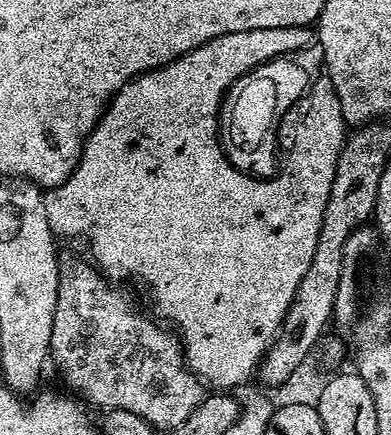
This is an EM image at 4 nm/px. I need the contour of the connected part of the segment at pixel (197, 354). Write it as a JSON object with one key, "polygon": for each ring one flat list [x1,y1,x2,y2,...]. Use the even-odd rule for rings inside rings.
{"polygon":[[304,25,299,27,263,27,255,31,231,31,195,47,179,59,167,63,162,69,150,69,147,78,128,81,122,92,114,93,113,100,107,107,110,111,117,111,119,115,123,113,125,119,129,119,129,123,127,121,121,123,121,127,119,127,121,133,113,133,113,129,117,129,117,127,111,127,113,157,105,157,105,133,94,133,97,136,97,157,89,157,89,173,72,173,63,184,58,185,44,198,47,219,58,238,82,237,89,244,89,253,94,257,92,260,95,262,96,268,110,282,121,283,124,277,133,276,138,277,149,288,150,295,157,297,153,301,154,307,157,308,158,314,156,313,156,316,158,318,166,317,166,319,161,319,168,322,179,334,189,368,192,369,195,376,201,378,206,386,214,385,212,388,217,391,232,391,237,384,252,382,265,354,269,352,270,345,277,340,277,334,281,332,281,325,295,299,295,293,299,291,299,285,303,283,303,277,307,275,307,269,311,267,311,259,315,259,319,231,323,227,323,211,327,211,331,183,335,183,339,155,347,136,347,126,343,119,343,111,339,107,339,95,335,91,335,87,328,79,322,80,319,88,309,92,307,110,296,112,295,116,288,120,290,155,288,157,288,172,285,177,280,177,277,182,255,183,254,180,232,172,229,166,224,163,218,144,209,141,209,109,218,107,217,93,222,93,222,91,219,91,213,83,209,83,207,79,211,77,213,71,219,69,221,63,227,63,231,57,237,55,237,39,235,37,302,37,303,40,309,40,314,34,312,28],[148,85,153,88,149,97,143,98,142,101,122,101,125,96,129,99,141,98]]}

